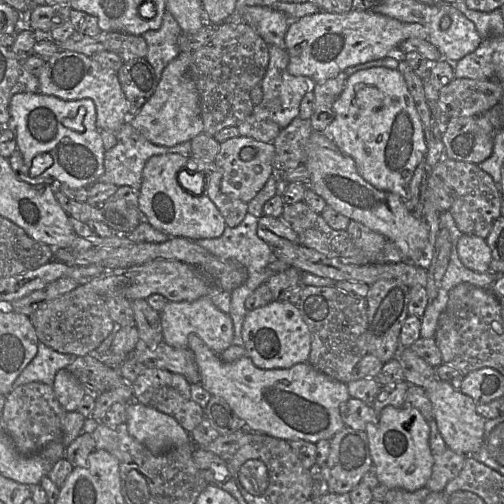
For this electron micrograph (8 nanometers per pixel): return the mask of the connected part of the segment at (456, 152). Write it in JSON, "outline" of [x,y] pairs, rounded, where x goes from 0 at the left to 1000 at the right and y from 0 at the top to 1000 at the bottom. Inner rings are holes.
{"outline":[[[956,228],[895,234],[875,270],[891,315],[948,327],[978,302],[984,258]]]}

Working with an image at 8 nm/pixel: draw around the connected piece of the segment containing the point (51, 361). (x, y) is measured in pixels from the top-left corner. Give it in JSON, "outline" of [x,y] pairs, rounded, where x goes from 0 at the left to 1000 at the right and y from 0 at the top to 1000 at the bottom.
{"outline":[[[77,681],[71,706],[30,754],[28,768],[62,758],[103,766],[113,738],[133,732],[149,710],[147,704],[113,698],[85,681]]]}

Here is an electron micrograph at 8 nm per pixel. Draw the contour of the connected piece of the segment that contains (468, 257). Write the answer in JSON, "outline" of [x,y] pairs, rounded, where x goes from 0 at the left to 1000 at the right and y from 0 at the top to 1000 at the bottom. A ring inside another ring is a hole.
{"outline":[[[919,464],[907,480],[909,508],[923,530],[960,542],[972,538],[974,496],[962,474]]]}

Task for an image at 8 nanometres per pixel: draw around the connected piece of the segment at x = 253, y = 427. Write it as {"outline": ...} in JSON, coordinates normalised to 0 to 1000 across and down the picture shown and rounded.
{"outline":[[[385,663],[373,671],[371,690],[385,702],[399,750],[395,762],[421,786],[442,790],[498,857],[567,875],[599,871],[629,879],[639,871],[659,871],[685,845],[675,821],[675,804],[696,788],[688,762],[635,738],[611,718],[550,732],[514,730],[492,706],[464,718],[444,718]]]}

